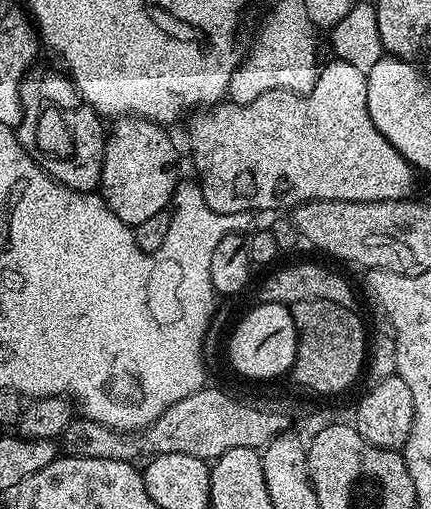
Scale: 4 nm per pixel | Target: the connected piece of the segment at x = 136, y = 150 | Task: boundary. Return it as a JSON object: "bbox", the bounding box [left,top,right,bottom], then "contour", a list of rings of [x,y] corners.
{"bbox":[99,118,181,227],"contour":[[[120,118],[114,123],[111,135],[103,142],[103,167],[99,190],[107,207],[129,227],[137,227],[149,216],[167,210],[175,197],[175,185],[181,174],[175,165],[179,154],[175,142],[158,122],[144,118]]]}

